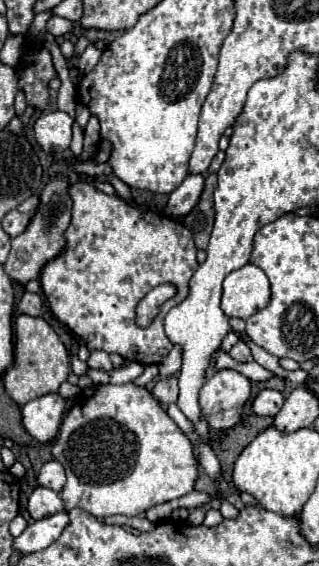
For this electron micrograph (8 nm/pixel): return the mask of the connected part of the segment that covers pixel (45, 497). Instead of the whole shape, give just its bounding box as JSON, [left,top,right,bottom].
[28,487,64,519]

